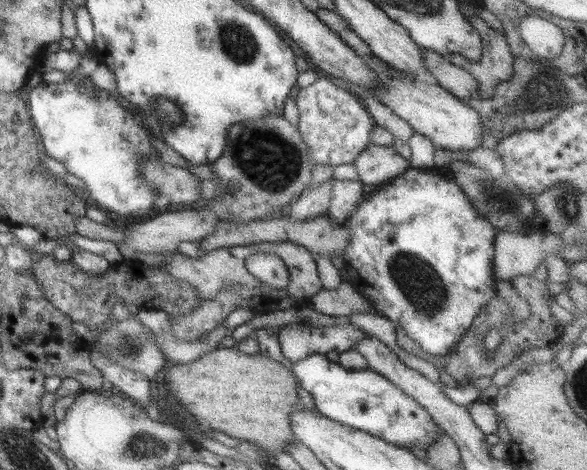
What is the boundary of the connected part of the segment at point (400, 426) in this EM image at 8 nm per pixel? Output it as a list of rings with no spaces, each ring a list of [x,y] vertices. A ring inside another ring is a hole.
[[[257,328],[251,336],[258,342],[260,354],[278,361],[294,373],[299,387],[310,393],[315,408],[321,416],[349,428],[378,436],[390,444],[405,449],[406,446],[412,446],[426,451],[441,434],[441,430],[427,412],[381,374],[368,368],[347,369],[318,354],[308,355],[306,358],[292,362],[282,354],[274,329]]]

